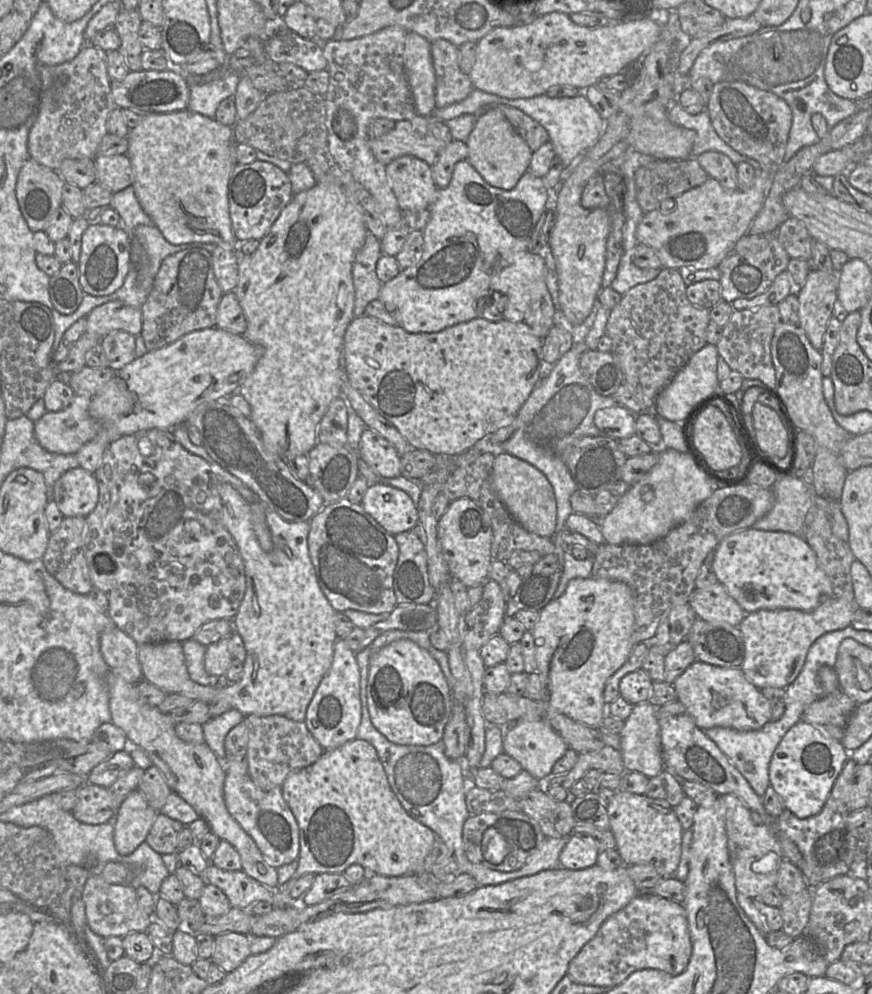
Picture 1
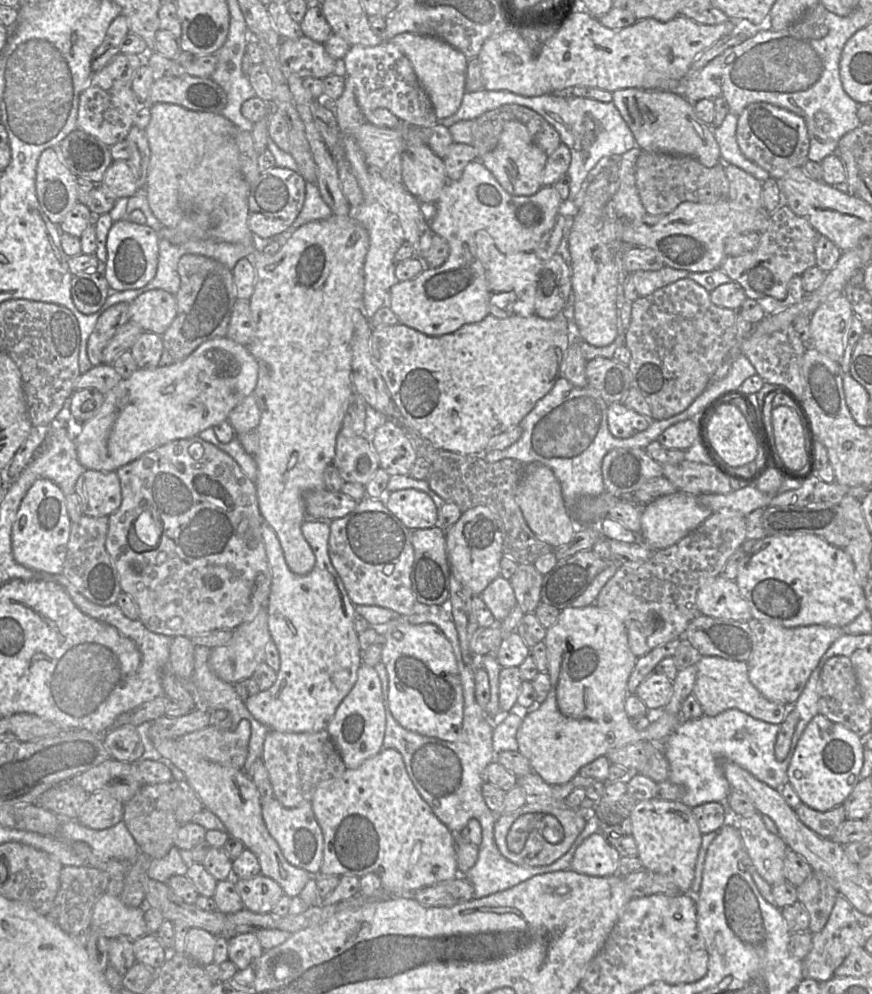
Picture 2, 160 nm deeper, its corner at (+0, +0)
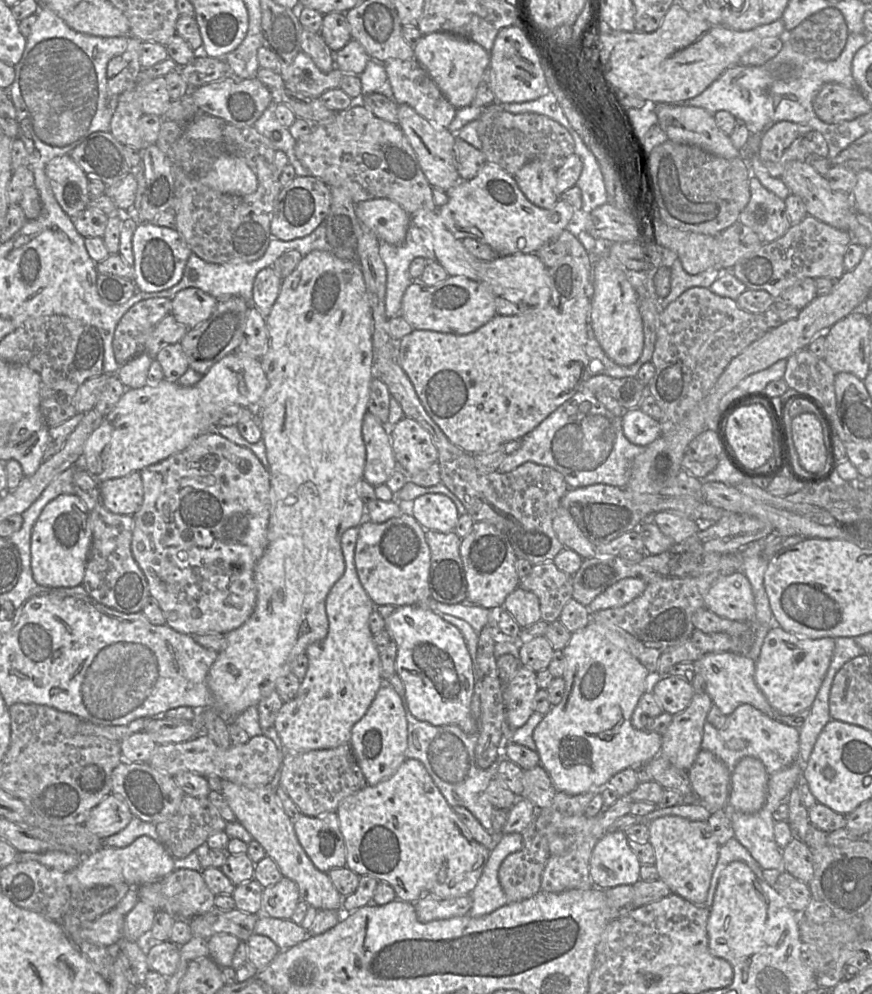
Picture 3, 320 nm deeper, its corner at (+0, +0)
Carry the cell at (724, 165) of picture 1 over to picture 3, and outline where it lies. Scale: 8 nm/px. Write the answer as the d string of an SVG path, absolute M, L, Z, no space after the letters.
M754 175L749 185L750 200L740 213L738 222L755 231L763 243L773 242L792 226L785 201L763 186Z

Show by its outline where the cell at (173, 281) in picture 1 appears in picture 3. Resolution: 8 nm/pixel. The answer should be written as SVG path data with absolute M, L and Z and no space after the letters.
M241 297L219 299L210 317L191 328L179 342L187 356L190 368L204 375L222 358L238 350L249 308L250 303Z

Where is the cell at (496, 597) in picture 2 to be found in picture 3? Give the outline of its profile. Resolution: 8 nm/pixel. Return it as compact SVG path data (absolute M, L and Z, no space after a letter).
M520 586L506 597L502 607L522 628L541 620L539 599Z

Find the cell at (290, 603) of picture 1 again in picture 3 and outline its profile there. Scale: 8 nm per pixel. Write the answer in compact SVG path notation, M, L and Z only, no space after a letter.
M358 526L346 530L341 536L341 549L345 560L345 572L329 591L326 602L326 614L329 622L327 636L311 644L305 655L308 669L301 680L295 697L281 706L275 722L283 749L290 752L330 749L349 744L352 727L365 715L382 683L380 653L373 641L369 628L369 617L375 604L363 588L354 563Z

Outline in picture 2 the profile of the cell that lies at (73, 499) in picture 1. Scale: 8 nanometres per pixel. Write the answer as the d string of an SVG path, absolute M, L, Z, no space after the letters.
M86 469L77 479L75 493L83 514L91 517L109 517L122 501L120 480L116 471Z

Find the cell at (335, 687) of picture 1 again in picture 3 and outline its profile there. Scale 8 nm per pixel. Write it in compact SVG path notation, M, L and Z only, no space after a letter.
M383 679L365 715L352 727L349 745L369 786L392 777L407 759L408 723L400 696L388 679Z

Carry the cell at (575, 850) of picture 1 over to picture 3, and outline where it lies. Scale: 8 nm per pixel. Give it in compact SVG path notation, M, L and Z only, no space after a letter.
M624 831L606 833L595 845L589 865L595 887L608 889L618 885L633 885L640 880L642 863L629 846Z

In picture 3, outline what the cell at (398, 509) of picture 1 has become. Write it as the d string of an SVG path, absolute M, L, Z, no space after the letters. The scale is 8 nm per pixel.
M428 493L412 501L410 514L425 530L452 532L460 516L454 502L446 495Z

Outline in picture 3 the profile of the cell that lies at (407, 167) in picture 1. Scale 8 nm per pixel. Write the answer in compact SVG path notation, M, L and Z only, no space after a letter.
M407 104L398 106L398 125L412 146L419 165L432 188L447 191L460 181L455 163L454 144L457 137L454 133L437 127Z

